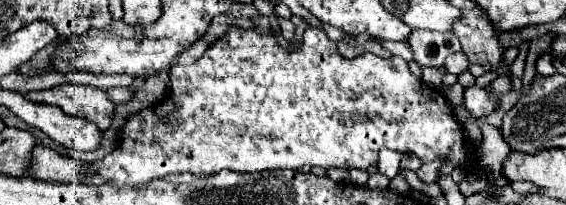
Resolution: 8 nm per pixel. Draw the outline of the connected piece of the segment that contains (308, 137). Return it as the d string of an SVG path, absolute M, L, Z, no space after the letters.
M314 27L306 29L304 45L298 51L280 47L274 35L260 35L254 29L230 29L230 33L210 45L192 65L174 65L170 69L170 83L170 95L164 103L142 109L126 119L118 147L102 161L82 165L48 147L36 145L30 175L58 183L82 181L140 187L168 173L218 173L220 169L256 173L266 169L300 169L304 165L368 169L368 165L376 165L382 147L416 155L424 163L444 157L464 171L476 165L474 157L470 159L466 155L464 131L454 113L450 113L450 103L446 103L438 89L424 85L402 57L380 59L364 53L346 59L338 53L336 43Z

